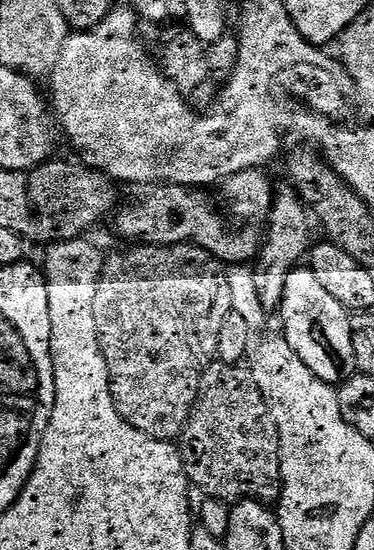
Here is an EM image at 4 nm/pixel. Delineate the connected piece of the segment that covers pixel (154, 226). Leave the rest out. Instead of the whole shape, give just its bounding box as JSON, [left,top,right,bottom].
[114,184,262,266]

